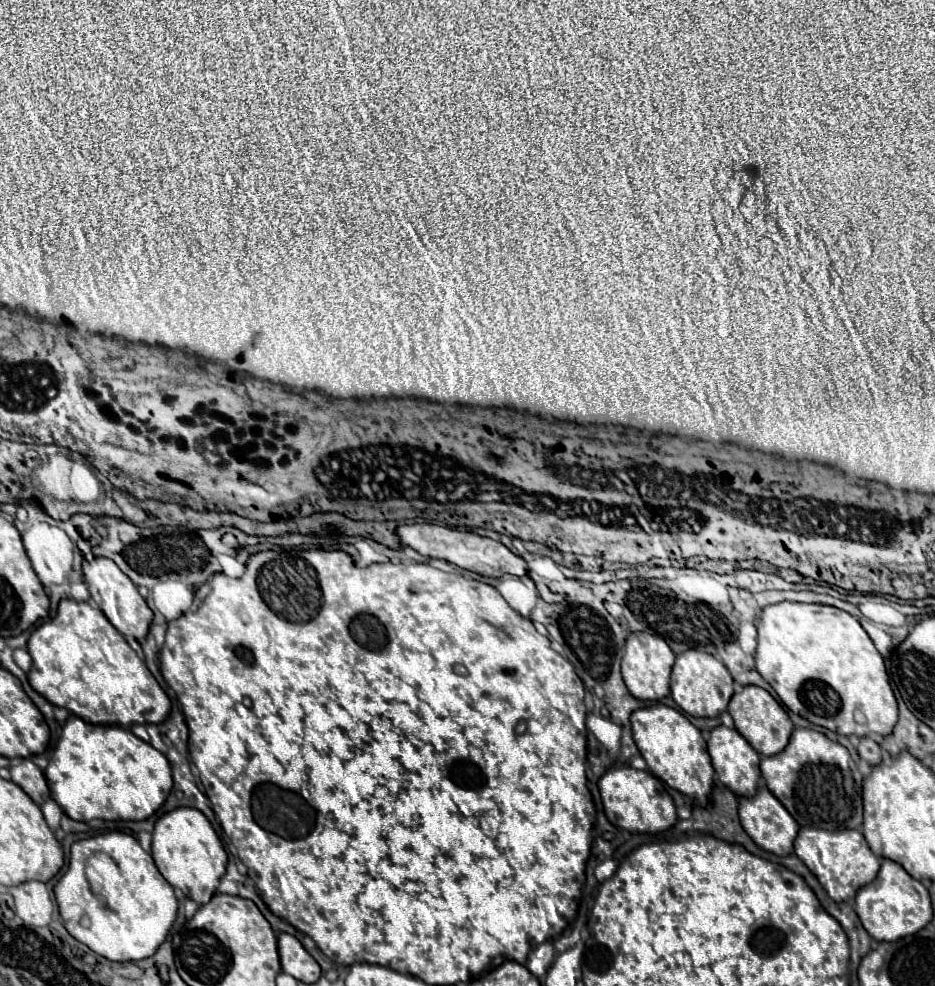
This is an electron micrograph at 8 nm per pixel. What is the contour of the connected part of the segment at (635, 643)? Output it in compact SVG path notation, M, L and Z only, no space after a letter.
M629 633L621 669L623 669L623 681L635 699L661 701L669 697L671 695L669 675L671 675L673 663L675 663L675 653L661 637L655 637L649 633Z

